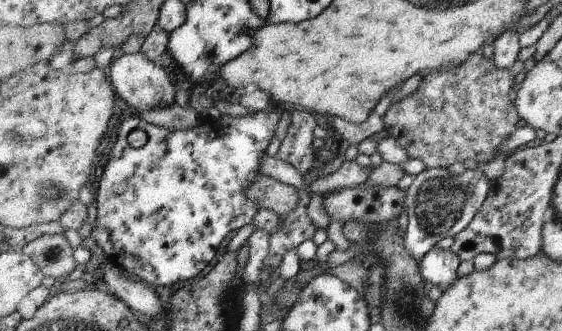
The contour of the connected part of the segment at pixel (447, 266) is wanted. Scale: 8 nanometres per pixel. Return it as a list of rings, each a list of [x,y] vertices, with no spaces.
[[[437,245],[427,253],[420,262],[420,269],[425,282],[437,285],[445,291],[455,279],[458,279],[457,271],[461,261],[450,249],[437,249]]]

